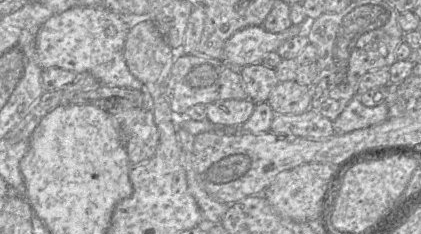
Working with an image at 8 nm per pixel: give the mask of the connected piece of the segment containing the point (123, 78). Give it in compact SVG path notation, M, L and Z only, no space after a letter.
M123 53L111 61L94 67L90 72L103 85L142 90L144 85L130 72Z

